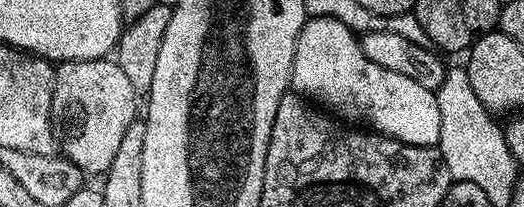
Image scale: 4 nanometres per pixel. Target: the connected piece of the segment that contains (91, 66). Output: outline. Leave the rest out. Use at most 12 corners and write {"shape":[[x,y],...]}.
{"shape":[[114,59],[55,68],[61,152],[104,175],[140,97]]}

